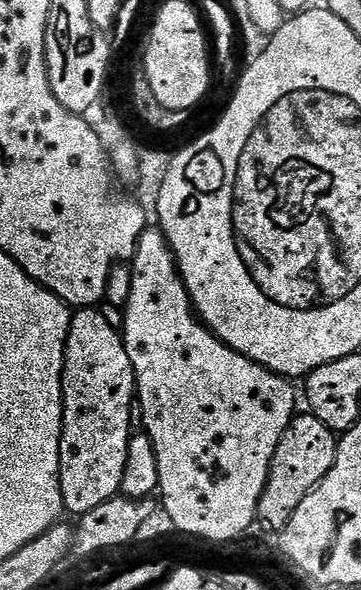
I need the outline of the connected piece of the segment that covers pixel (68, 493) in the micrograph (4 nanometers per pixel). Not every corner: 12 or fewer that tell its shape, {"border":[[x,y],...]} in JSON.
{"border":[[98,309],[70,316],[60,489],[84,515],[122,490],[136,384]]}

